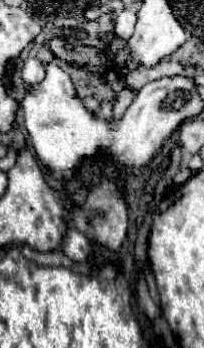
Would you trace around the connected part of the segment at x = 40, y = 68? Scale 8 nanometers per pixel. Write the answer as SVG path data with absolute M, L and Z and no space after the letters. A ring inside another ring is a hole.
M29 58L23 66L23 80L27 84L35 84L41 82L43 78L45 78L45 66L37 58Z

